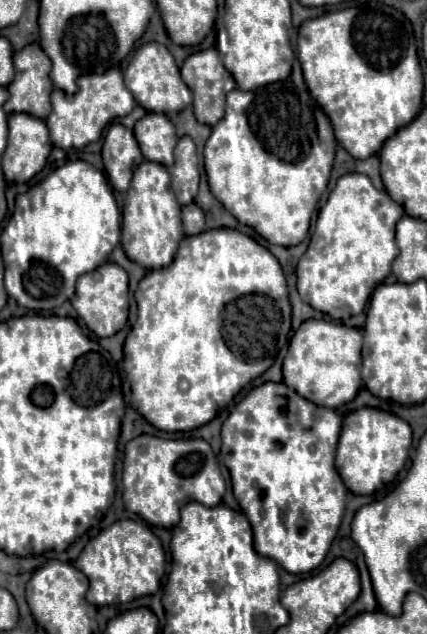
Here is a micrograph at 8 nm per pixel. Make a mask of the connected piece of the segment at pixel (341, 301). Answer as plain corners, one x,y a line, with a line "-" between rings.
361,173
339,177
327,205
319,211
309,247
295,269
301,299
333,319
343,321
359,315
373,289
389,275
391,263
399,253
395,225
403,213
403,207
385,191
377,191
369,177

